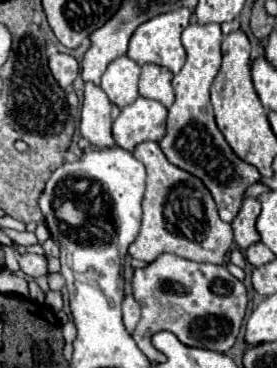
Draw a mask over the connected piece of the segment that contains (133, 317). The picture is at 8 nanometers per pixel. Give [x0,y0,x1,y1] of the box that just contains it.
[123,294,141,332]

